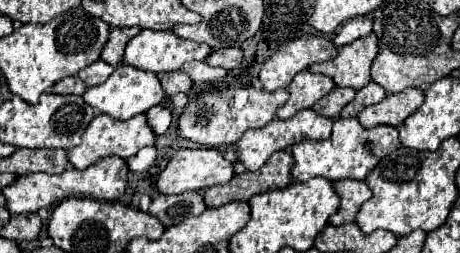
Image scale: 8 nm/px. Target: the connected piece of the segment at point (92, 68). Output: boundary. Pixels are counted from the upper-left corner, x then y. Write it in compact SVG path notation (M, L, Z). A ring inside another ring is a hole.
M97 60L97 62L89 64L87 68L79 70L77 76L79 76L87 86L97 86L97 84L103 84L103 82L111 76L111 72L113 72L113 66L109 66L109 64L103 62L103 60Z

